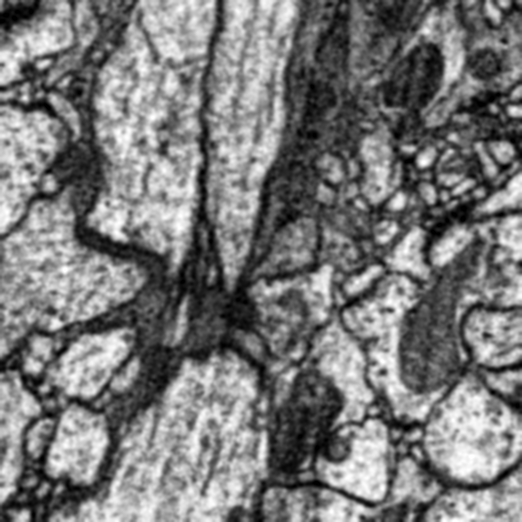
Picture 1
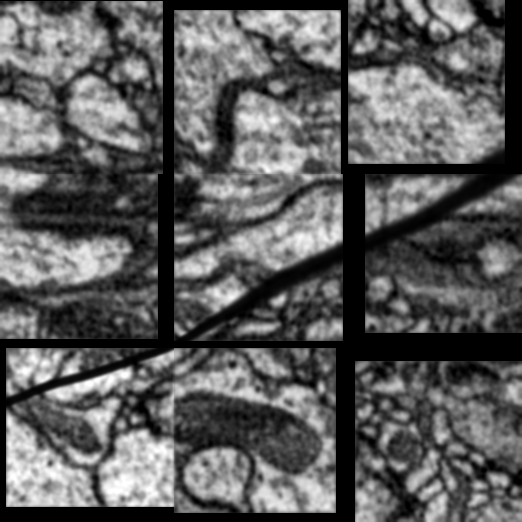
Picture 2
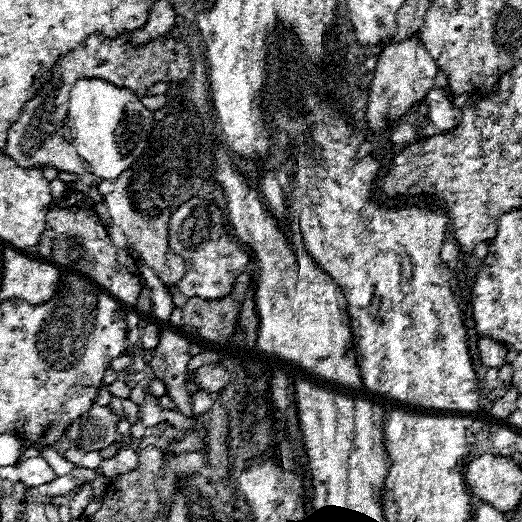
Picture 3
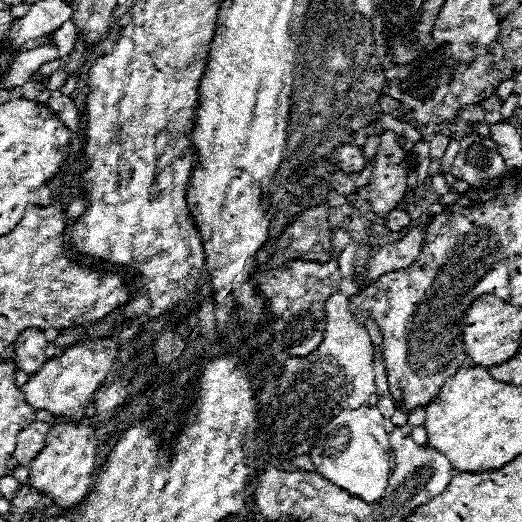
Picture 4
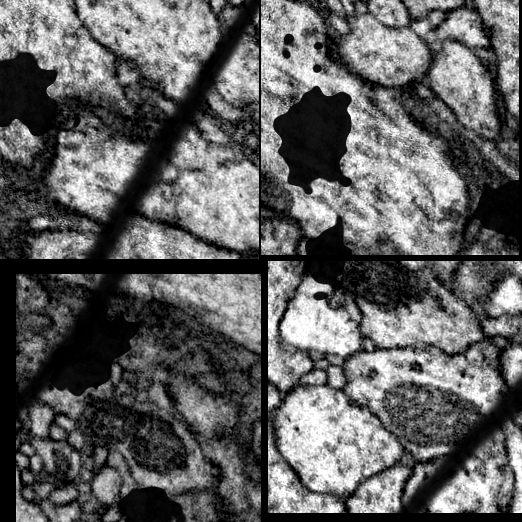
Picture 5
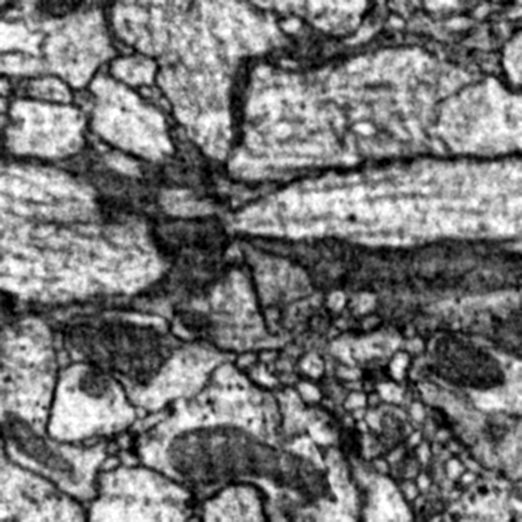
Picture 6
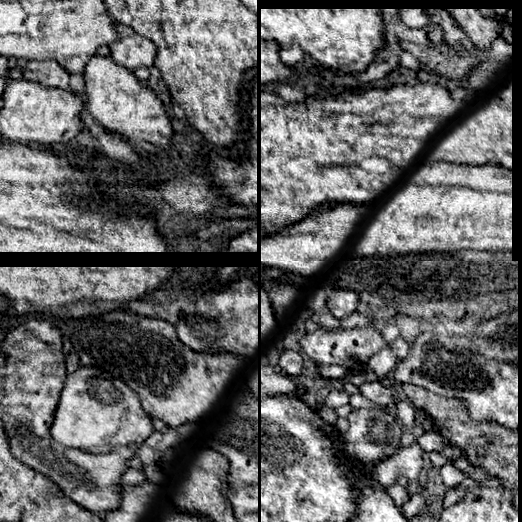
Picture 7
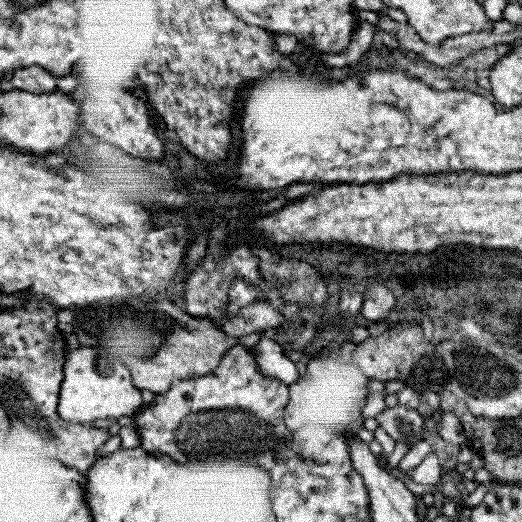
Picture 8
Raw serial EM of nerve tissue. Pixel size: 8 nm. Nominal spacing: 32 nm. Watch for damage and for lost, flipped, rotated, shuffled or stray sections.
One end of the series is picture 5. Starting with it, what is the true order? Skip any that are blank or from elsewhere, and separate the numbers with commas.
5, 8, 1, 6, 7, 4, 2, 3

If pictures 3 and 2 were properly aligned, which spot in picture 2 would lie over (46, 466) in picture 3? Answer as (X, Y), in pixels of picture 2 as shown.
(433, 500)

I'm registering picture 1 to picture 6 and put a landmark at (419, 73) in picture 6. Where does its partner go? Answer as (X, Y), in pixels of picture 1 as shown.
(120, 69)

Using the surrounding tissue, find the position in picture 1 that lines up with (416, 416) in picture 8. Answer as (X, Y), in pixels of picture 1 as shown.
(445, 152)

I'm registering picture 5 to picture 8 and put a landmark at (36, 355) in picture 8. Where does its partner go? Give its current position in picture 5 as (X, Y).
(278, 268)

